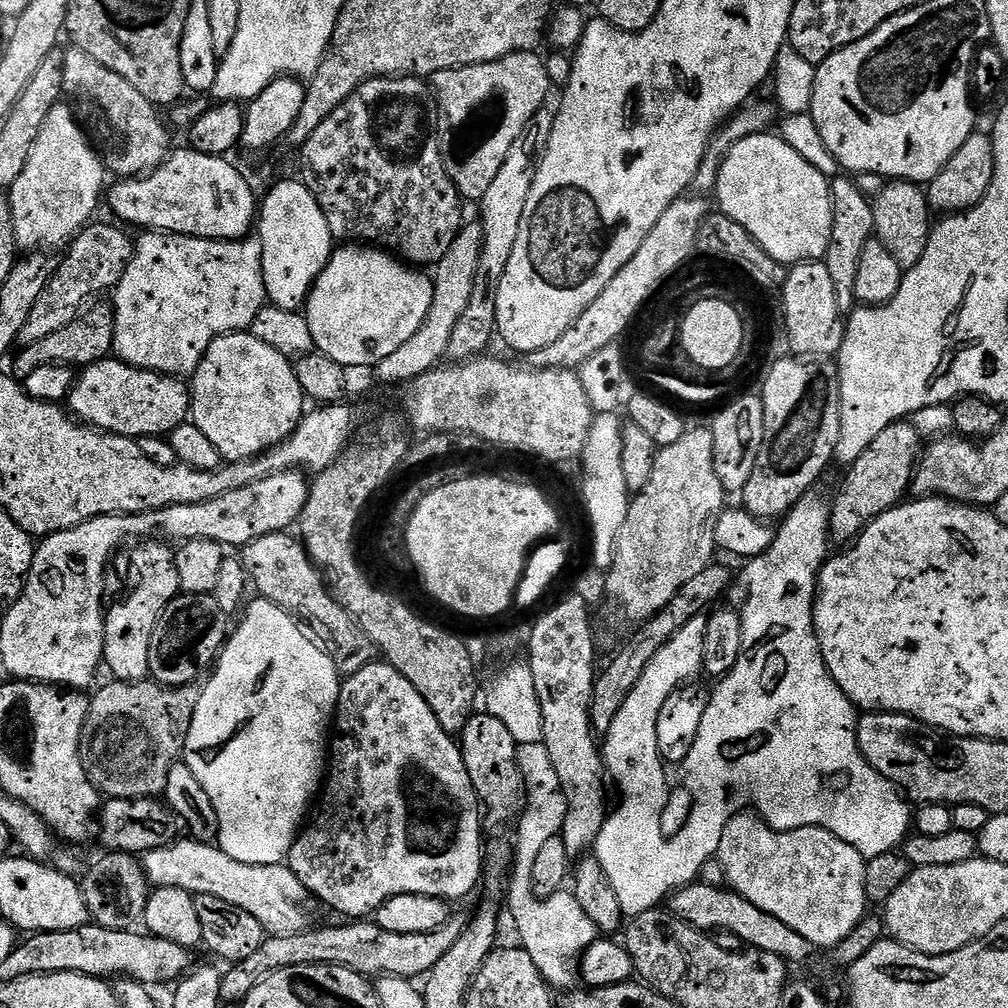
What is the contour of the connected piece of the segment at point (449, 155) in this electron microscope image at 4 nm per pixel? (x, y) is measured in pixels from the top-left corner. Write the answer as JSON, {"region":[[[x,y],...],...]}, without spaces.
{"region":[[[512,52],[501,60],[442,70],[431,77],[430,87],[443,120],[438,128],[442,162],[446,166],[446,174],[450,174],[465,201],[484,199],[486,190],[490,190],[490,182],[494,182],[498,170],[502,170],[502,162],[506,162],[506,154],[510,154],[510,146],[514,146],[518,134],[526,130],[526,122],[534,118],[538,109],[545,107],[547,100],[544,99],[552,88],[552,80],[548,77],[547,66],[538,57],[536,52]]]}

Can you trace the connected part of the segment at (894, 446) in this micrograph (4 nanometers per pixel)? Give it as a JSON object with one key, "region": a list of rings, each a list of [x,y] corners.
{"region":[[[902,419],[886,426],[886,430],[882,430],[882,434],[878,434],[878,438],[874,438],[874,442],[870,442],[870,446],[866,446],[866,450],[862,450],[862,454],[858,454],[855,461],[847,465],[845,472],[848,473],[840,484],[840,493],[837,494],[836,501],[833,499],[830,504],[828,531],[831,539],[848,540],[844,542],[855,541],[870,521],[877,520],[883,512],[889,512],[891,508],[901,503],[909,495],[912,478],[916,475],[916,466],[921,455],[922,437],[911,422]]]}

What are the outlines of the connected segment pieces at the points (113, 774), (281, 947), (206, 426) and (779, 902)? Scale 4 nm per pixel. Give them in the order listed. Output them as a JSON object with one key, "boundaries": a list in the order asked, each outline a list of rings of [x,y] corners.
{"boundaries":[[[[112,680],[91,697],[86,722],[80,735],[80,757],[90,782],[101,797],[114,800],[150,800],[163,797],[168,771],[182,756],[184,743],[190,734],[190,722],[194,722],[194,710],[198,710],[199,683],[168,688],[155,680],[122,682]]],[[[453,911],[448,920],[442,922],[442,926],[438,926],[438,930],[426,934],[394,934],[394,930],[382,930],[382,926],[378,926],[374,922],[344,922],[341,928],[315,928],[312,926],[294,934],[278,934],[277,936],[268,934],[265,935],[262,946],[258,946],[258,950],[254,950],[254,954],[250,954],[250,958],[235,961],[229,967],[232,969],[221,975],[220,999],[224,1002],[228,1002],[228,1000],[242,1002],[250,994],[250,990],[254,990],[254,986],[261,984],[270,974],[290,966],[306,966],[307,964],[333,964],[339,968],[354,970],[365,978],[397,976],[403,980],[415,981],[416,976],[427,977],[428,971],[434,966],[438,966],[438,958],[442,958],[446,954],[446,950],[450,950],[450,946],[454,946],[454,942],[458,942],[458,938],[462,934],[462,930],[466,930],[468,922],[467,915],[463,916],[462,913]]],[[[248,330],[231,332],[225,336],[218,337],[214,342],[210,342],[210,346],[198,366],[198,370],[190,377],[190,391],[192,393],[191,423],[196,424],[198,430],[202,430],[202,434],[206,434],[206,438],[210,438],[210,442],[214,442],[214,446],[218,446],[221,457],[228,462],[250,460],[254,456],[260,456],[267,452],[269,448],[273,448],[276,444],[282,443],[286,438],[290,438],[290,434],[294,434],[294,430],[300,425],[300,421],[306,415],[306,407],[304,408],[306,395],[302,386],[299,385],[293,361],[289,357],[283,356],[272,346],[267,345],[266,342],[260,341]]],[[[741,814],[730,818],[726,830],[722,830],[722,842],[720,843],[718,859],[724,871],[727,887],[742,898],[754,902],[754,906],[758,906],[758,910],[766,910],[766,914],[774,914],[774,918],[778,918],[778,922],[786,922],[786,926],[790,926],[790,930],[798,930],[798,934],[802,934],[802,938],[806,938],[820,950],[824,950],[824,948],[825,950],[831,950],[839,946],[865,920],[867,912],[864,911],[870,908],[870,901],[866,894],[866,870],[864,869],[866,861],[864,856],[858,854],[858,850],[854,850],[854,846],[842,842],[842,838],[838,838],[825,828],[799,828],[789,832],[779,832],[770,827],[759,815]]]]}

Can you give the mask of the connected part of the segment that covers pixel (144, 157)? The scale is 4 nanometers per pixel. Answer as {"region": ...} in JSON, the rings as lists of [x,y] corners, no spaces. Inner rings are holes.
{"region":[[[75,46],[69,49],[69,52],[63,53],[62,62],[62,82],[65,93],[89,92],[96,99],[97,106],[104,111],[109,126],[116,131],[116,136],[120,139],[120,149],[117,150],[116,156],[107,157],[107,171],[117,172],[115,175],[120,178],[135,178],[152,172],[174,148],[171,136],[173,133],[165,117],[164,120],[160,117],[161,109],[151,104],[146,94],[134,90],[134,86],[130,86],[130,82],[126,82],[122,74],[114,74],[114,70],[102,66],[98,58],[90,58],[90,54]]]}

